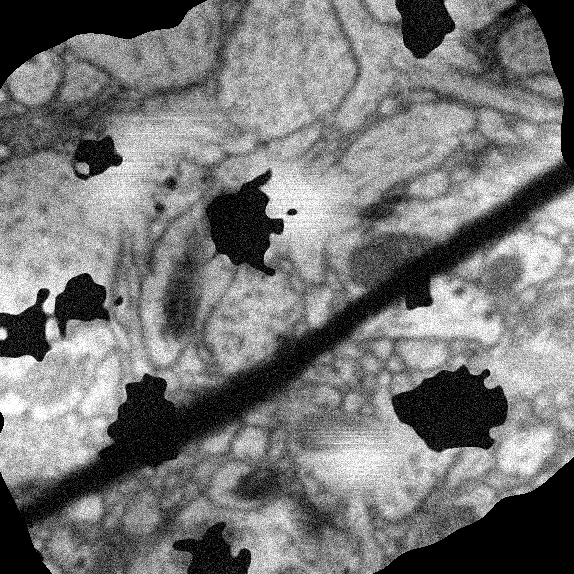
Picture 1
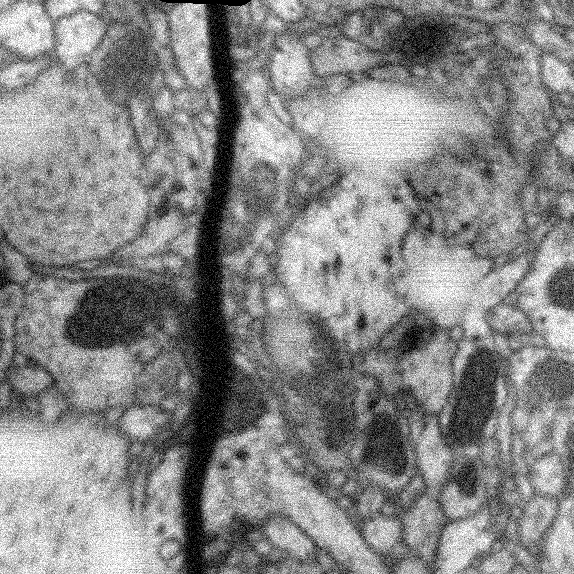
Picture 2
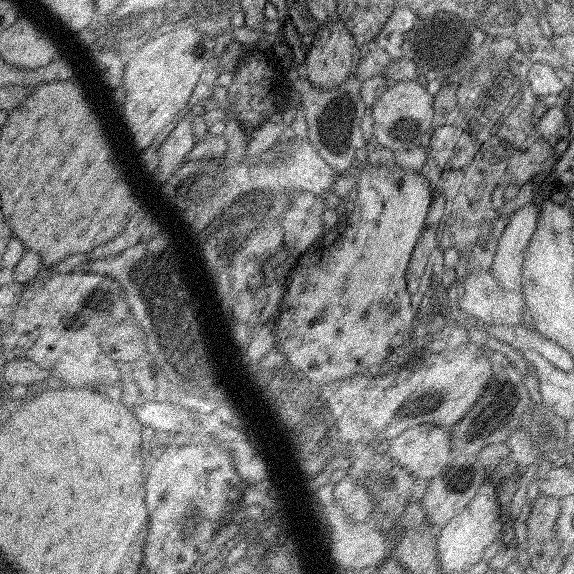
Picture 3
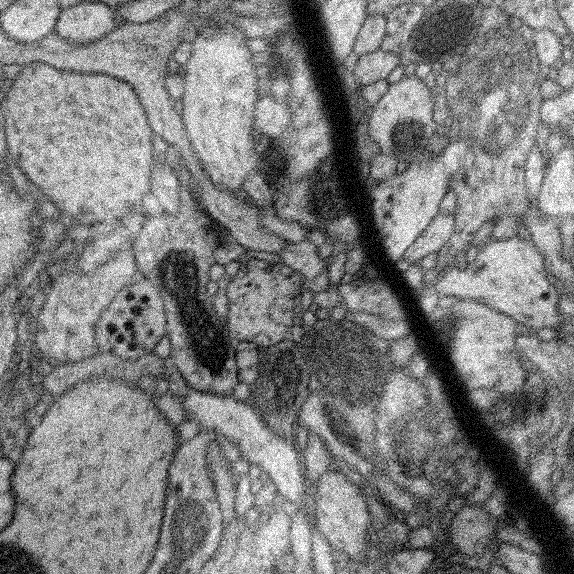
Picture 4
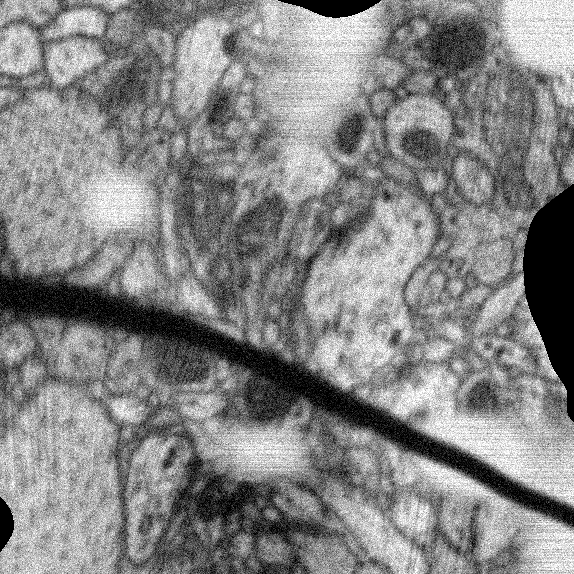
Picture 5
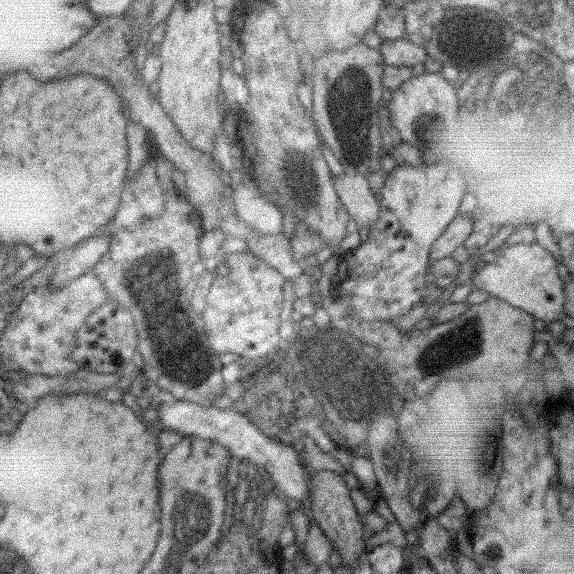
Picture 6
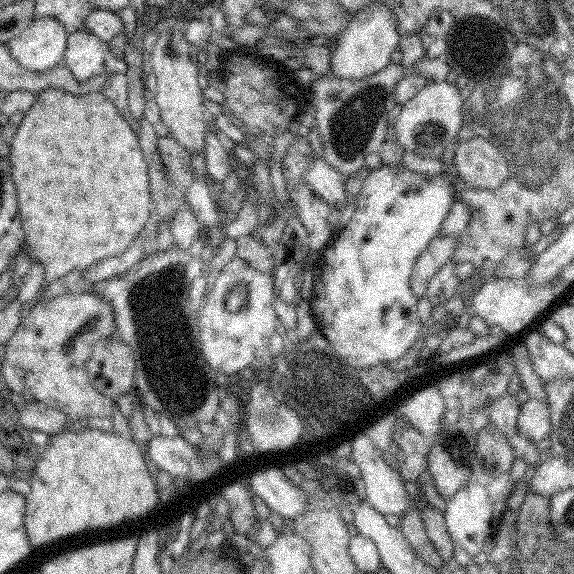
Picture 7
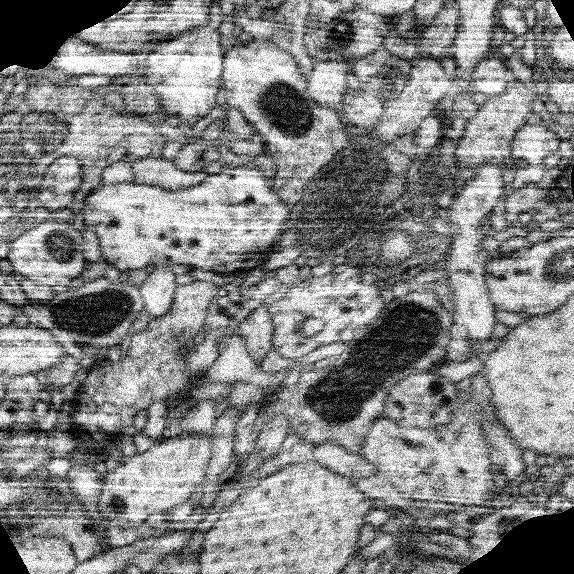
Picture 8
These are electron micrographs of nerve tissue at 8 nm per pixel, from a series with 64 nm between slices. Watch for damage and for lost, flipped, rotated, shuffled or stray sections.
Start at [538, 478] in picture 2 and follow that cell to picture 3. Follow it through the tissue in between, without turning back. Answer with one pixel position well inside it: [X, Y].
[559, 482]

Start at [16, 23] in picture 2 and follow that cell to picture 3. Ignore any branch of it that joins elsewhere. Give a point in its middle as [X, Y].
[32, 41]

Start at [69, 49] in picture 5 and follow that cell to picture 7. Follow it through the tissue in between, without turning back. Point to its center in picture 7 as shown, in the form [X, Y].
[84, 55]

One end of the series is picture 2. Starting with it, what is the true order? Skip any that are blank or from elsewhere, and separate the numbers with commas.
2, 5, 3, 7, 8, 6, 4, 1

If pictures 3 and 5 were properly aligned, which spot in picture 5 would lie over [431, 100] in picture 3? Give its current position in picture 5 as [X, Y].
[449, 112]

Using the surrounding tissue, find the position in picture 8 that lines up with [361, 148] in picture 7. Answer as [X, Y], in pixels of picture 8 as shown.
[111, 294]

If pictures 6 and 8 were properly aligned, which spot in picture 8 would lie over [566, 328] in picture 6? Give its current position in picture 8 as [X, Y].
[220, 7]

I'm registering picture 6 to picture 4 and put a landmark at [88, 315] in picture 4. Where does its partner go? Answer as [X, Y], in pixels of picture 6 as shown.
[58, 333]

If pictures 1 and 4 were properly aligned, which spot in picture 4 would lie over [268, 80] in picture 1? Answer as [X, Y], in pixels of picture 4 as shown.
[88, 162]

